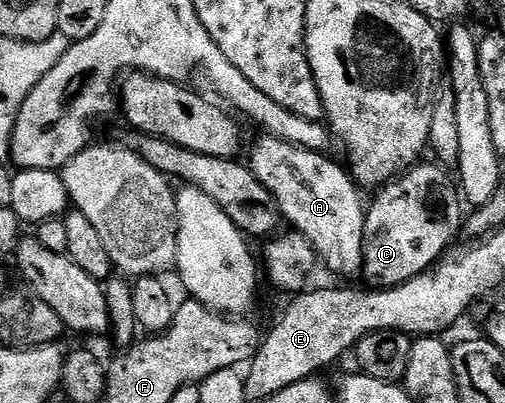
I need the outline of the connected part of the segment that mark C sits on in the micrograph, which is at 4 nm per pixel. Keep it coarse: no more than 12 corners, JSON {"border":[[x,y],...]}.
{"border":[[419,162],[366,208],[361,275],[395,288],[464,228],[449,167]]}

